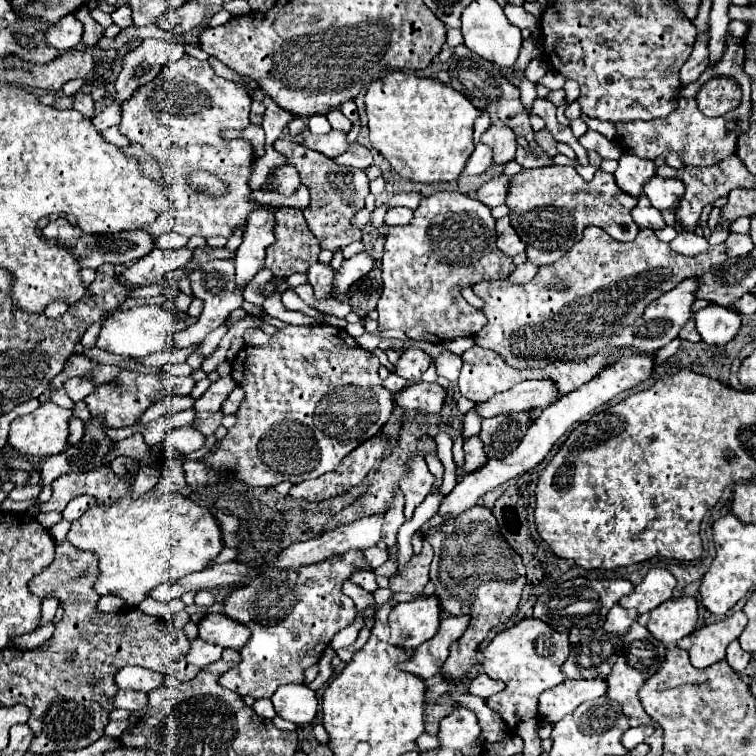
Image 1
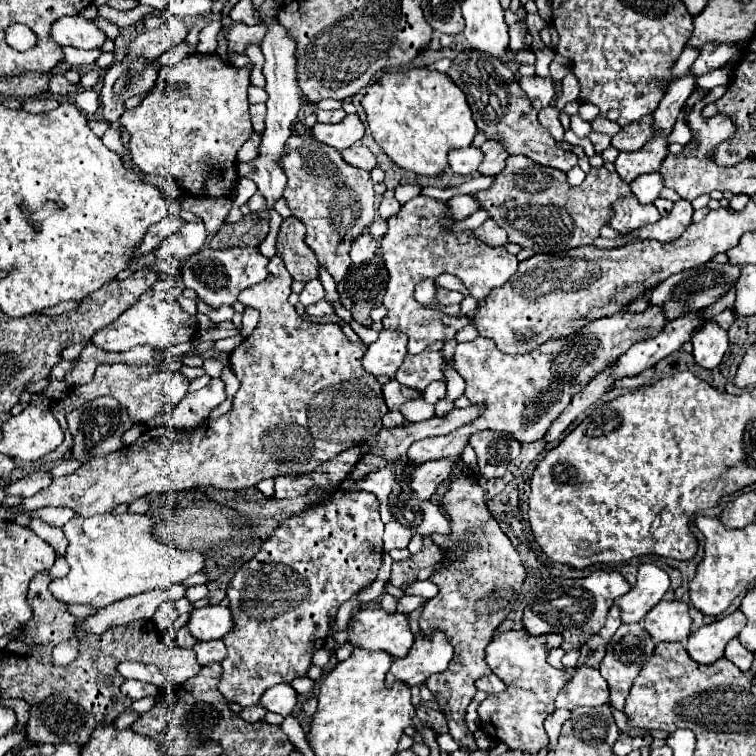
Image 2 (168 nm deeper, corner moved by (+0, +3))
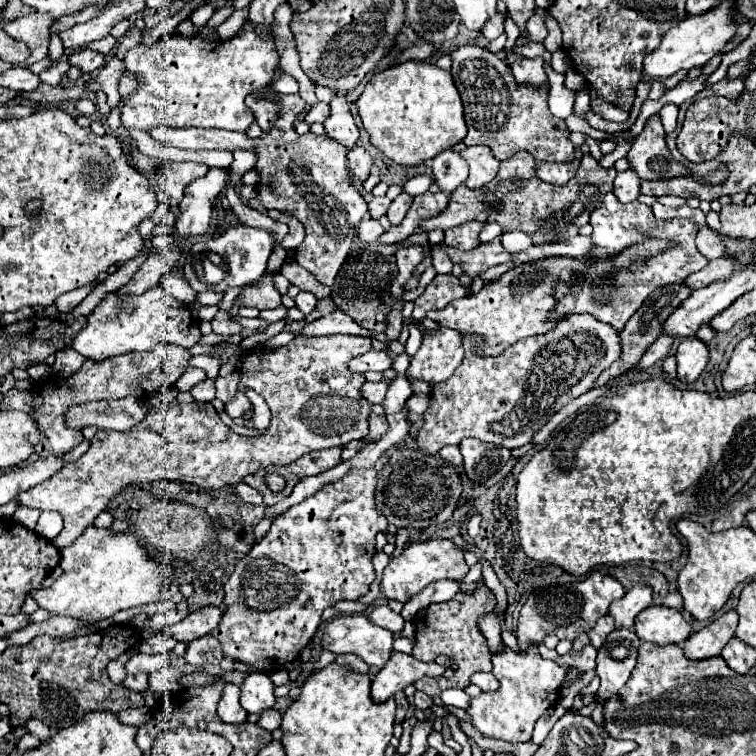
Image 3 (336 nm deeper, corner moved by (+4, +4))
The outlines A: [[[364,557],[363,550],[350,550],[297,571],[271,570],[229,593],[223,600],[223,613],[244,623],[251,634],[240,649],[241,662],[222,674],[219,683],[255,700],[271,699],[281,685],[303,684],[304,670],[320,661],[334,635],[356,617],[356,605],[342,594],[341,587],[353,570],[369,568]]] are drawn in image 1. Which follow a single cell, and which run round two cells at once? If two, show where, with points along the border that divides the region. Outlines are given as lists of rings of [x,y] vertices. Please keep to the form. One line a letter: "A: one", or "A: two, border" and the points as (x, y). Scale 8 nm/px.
A: one

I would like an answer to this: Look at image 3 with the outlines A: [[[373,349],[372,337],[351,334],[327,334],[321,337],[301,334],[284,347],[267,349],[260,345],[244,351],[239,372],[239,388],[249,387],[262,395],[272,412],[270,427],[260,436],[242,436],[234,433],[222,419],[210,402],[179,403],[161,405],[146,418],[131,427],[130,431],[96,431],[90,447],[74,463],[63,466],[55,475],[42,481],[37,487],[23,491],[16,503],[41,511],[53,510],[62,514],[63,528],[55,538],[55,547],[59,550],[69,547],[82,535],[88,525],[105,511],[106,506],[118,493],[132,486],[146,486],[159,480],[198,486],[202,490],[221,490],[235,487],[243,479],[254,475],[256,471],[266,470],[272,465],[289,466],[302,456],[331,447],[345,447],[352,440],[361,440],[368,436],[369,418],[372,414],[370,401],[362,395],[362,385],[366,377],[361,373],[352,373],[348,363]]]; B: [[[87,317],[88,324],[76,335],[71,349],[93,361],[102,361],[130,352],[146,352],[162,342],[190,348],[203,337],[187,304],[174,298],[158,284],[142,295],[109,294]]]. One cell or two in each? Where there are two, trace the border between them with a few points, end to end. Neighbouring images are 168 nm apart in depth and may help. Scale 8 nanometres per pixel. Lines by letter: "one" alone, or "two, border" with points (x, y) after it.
A: one
B: one

